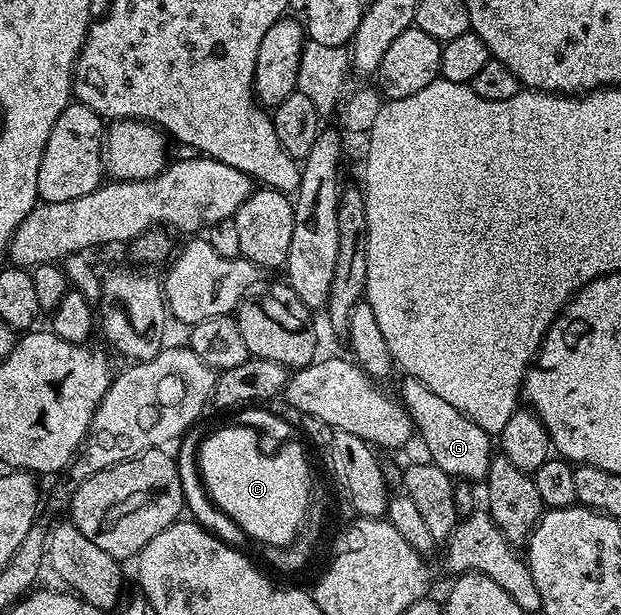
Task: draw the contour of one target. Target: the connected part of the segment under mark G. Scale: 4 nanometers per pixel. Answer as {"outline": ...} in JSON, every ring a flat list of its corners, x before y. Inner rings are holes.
{"outline":[[405,376,403,380,398,400,411,419,413,430,424,440,432,464,442,467,442,471,453,478,465,477,468,481,483,482,488,476,488,468,494,456,493,438,476,423,466,419,462,411,457,411,451,403,434,395,434,391,430,391,422,379]]}

